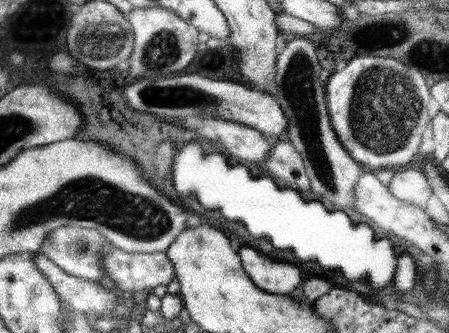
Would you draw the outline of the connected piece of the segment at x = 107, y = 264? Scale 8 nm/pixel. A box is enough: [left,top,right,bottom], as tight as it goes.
[102,244,174,291]

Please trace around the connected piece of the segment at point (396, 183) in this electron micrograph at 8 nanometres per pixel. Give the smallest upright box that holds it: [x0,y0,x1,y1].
[387,168,433,209]

